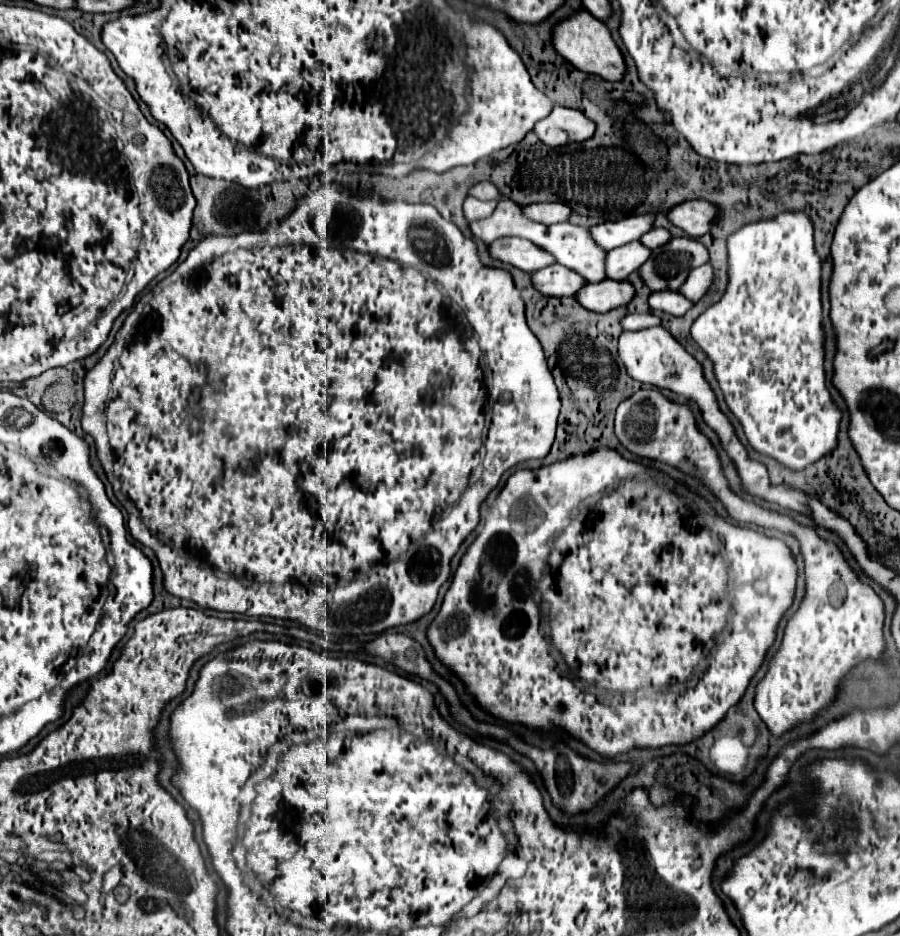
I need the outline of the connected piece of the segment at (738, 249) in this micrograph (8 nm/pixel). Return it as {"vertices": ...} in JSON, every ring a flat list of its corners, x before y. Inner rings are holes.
{"vertices":[[783,210,781,214,769,218,769,220,751,220,747,224,743,224,741,228,737,228,733,234,729,234,727,238,727,264,729,266,743,266,743,278,745,280,729,280,727,288,721,296,721,300,713,306,709,306,691,326,691,334,693,334,693,342,699,342,699,346,703,348,705,356,713,362,713,374,715,380,719,384,719,388,723,390,725,402,729,406,729,410,733,412,733,416,739,420,739,424,743,426,743,432,747,436,747,442,761,454,765,456,773,456,783,468,791,470,791,472,801,472,807,466,815,464,817,460,829,456,831,452,837,450,837,436,839,436,839,422,843,418,843,412,839,410,839,406,833,402,827,386,825,386,825,330,823,330,823,306,821,306,821,258,815,250,815,240,813,240,813,220,807,212,799,210,799,212,791,212,791,210]]}

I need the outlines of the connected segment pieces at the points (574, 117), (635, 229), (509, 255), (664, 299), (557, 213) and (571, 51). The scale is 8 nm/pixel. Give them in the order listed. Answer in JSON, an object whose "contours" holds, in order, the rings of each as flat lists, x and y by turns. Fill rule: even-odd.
{"contours":[[[555,106,547,118,535,124,533,132,545,146,559,148,571,142,581,142,587,136,593,136,595,124,589,118,585,118,579,110]],[[649,214,643,216,629,216,619,222,603,222,597,226,589,228,591,238,603,248,603,250,613,250,623,244,629,244,637,240,637,236,649,232,653,226,653,220,649,220]],[[497,238,489,244,489,256,523,272,533,272,553,264,553,256,549,256,549,252,541,252,541,248,521,238]],[[651,292,649,296,649,308,651,310,659,310,659,312,667,312,673,316,683,316,689,308,693,306,693,302,685,300,679,292]],[[527,204,521,206,521,212,533,220,533,222,543,222,543,224,553,224,553,222,563,222,569,218,569,208,565,204]],[[577,10,567,20,555,24,551,42,553,42,553,48,581,72,597,74,605,80,619,80,621,74,625,72,623,56,621,56,619,48,615,46,607,26,601,20,597,20,595,16,591,16,587,10]]]}

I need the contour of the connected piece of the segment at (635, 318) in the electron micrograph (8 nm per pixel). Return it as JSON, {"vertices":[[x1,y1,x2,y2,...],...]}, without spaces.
{"vertices":[[627,314,621,318,623,330,643,330,651,326,659,326,659,316,655,314]]}

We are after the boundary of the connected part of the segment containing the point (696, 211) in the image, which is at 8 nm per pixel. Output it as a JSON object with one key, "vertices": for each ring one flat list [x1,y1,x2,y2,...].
{"vertices":[[687,200,669,208,667,212,667,220,691,238,701,238,705,232,709,232,713,216,717,216,717,208,705,200]]}

